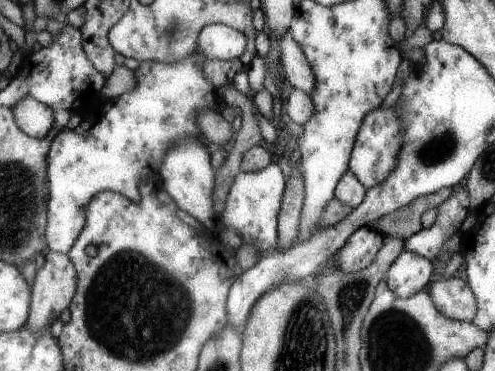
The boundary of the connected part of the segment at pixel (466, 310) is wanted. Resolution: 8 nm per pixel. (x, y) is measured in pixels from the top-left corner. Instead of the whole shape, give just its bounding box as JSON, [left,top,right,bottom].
[426,276,477,323]

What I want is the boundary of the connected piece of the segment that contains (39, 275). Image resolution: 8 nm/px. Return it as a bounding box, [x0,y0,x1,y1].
[25,250,77,331]

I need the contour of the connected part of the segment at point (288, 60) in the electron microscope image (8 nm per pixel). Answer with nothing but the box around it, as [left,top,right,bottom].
[281,30,316,95]

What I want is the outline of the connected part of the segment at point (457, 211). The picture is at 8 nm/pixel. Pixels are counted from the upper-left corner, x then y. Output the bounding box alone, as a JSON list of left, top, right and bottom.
[405,188,469,261]

